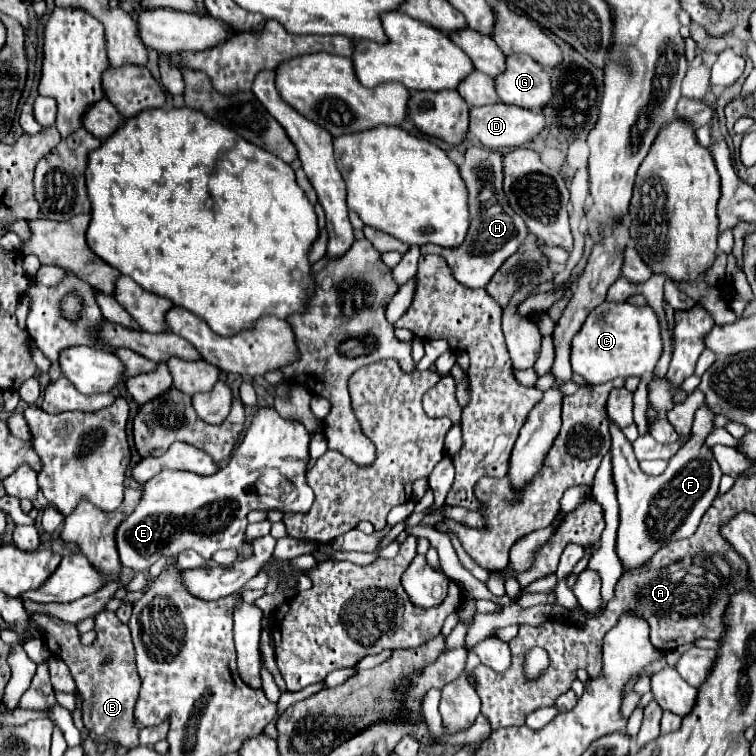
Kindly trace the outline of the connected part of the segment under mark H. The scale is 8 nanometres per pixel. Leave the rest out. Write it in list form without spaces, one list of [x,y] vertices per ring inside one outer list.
[[[471,146],[465,152],[465,162],[463,166],[459,166],[459,172],[469,190],[469,210],[471,210],[469,236],[465,238],[465,244],[461,244],[461,248],[455,248],[455,250],[447,250],[447,248],[435,250],[433,248],[433,252],[447,260],[457,282],[461,282],[467,288],[485,288],[487,282],[497,272],[497,268],[511,254],[517,252],[517,248],[527,236],[527,228],[521,216],[517,216],[505,200],[499,152]]]

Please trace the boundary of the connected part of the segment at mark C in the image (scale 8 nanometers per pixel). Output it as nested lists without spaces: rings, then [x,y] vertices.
[[[629,302],[599,304],[573,338],[571,368],[589,384],[605,384],[617,376],[649,376],[663,354],[659,316],[651,306],[633,306]]]

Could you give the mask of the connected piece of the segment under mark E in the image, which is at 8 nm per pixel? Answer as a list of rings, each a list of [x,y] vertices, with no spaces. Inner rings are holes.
[[[259,408],[249,430],[245,432],[243,442],[233,450],[227,464],[213,476],[199,476],[193,472],[175,472],[165,470],[153,480],[143,484],[143,498],[137,504],[135,512],[121,522],[117,528],[117,550],[121,564],[135,572],[147,572],[161,556],[177,558],[185,550],[195,550],[203,558],[211,560],[217,550],[233,548],[239,550],[245,544],[247,514],[251,510],[281,510],[281,512],[307,512],[313,504],[313,490],[309,488],[305,474],[309,470],[309,432],[299,422],[283,420],[275,408]],[[187,516],[187,528],[179,528],[175,520]]]

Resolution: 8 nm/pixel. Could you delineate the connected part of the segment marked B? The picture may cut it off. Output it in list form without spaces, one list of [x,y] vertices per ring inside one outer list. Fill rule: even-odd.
[[[99,612],[95,616],[97,640],[91,646],[83,646],[79,644],[79,632],[73,624],[65,624],[49,616],[33,616],[33,620],[43,628],[49,652],[53,656],[59,656],[73,674],[77,690],[83,698],[83,722],[91,734],[91,740],[103,746],[115,742],[117,746],[123,746],[127,750],[137,748],[141,728],[137,728],[133,708],[139,696],[141,680],[137,682],[135,650],[127,624],[123,624],[115,616],[115,612]],[[107,656],[113,656],[113,660],[105,666]]]

